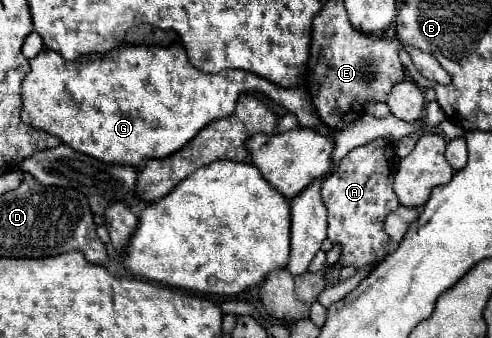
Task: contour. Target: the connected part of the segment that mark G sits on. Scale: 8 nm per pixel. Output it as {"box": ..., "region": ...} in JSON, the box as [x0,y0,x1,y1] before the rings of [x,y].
{"box":[21,43,321,167],"region":[[[123,43],[113,51],[79,57],[75,61],[65,61],[57,51],[43,49],[29,63],[31,71],[25,75],[21,85],[21,121],[35,129],[53,133],[75,151],[101,159],[103,163],[141,167],[145,159],[161,159],[165,155],[171,155],[173,151],[181,149],[189,139],[193,139],[193,135],[197,135],[197,131],[205,123],[231,115],[237,97],[247,91],[261,91],[269,95],[275,103],[295,113],[303,127],[321,125],[321,119],[317,117],[315,105],[305,87],[281,89],[267,79],[245,71],[223,71],[219,75],[205,73],[189,63],[185,49],[177,43],[151,47]]]}

